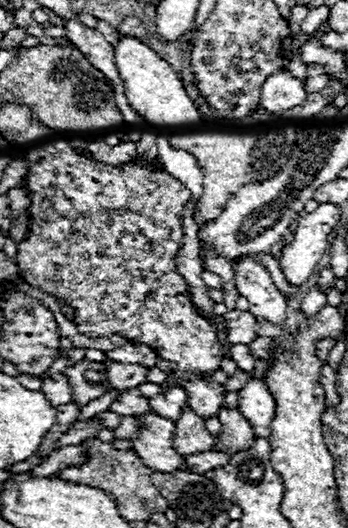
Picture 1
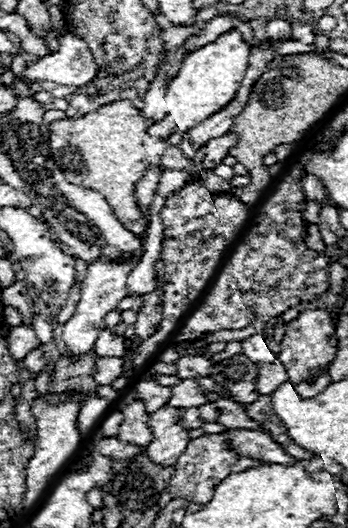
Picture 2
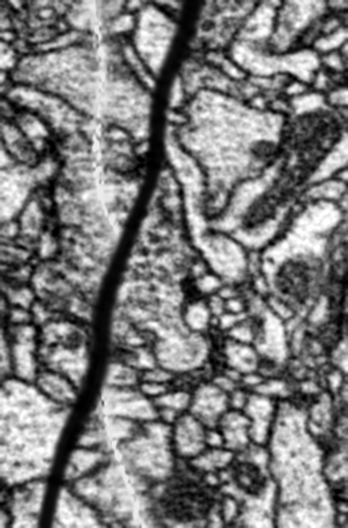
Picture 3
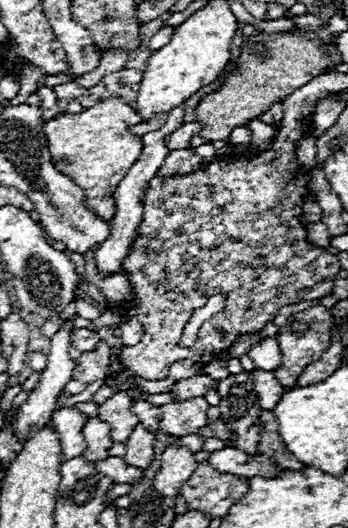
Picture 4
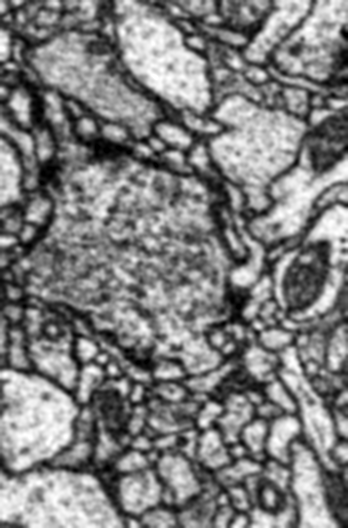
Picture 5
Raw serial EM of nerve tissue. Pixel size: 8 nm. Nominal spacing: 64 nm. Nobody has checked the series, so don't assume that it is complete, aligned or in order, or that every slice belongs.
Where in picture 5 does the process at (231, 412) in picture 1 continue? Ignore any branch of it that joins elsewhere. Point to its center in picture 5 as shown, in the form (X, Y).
(253, 436)

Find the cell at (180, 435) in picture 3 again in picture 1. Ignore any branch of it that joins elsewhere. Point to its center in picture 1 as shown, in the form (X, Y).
(191, 437)

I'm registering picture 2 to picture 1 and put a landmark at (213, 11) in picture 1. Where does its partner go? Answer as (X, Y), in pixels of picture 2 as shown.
(145, 4)

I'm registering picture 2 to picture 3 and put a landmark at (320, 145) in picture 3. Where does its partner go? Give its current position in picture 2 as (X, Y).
(12, 148)

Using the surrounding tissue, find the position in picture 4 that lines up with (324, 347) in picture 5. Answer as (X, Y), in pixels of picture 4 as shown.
(23, 347)

